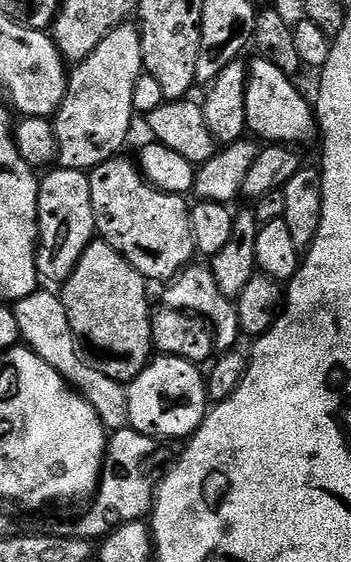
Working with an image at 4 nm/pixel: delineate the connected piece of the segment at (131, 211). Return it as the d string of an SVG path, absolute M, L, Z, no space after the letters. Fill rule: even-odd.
M117 155L106 163L94 167L88 173L90 203L94 207L94 219L99 240L110 243L114 251L124 254L133 267L149 282L167 283L177 277L197 256L194 235L190 231L189 202L179 193L163 193L144 179L140 166L128 155Z

